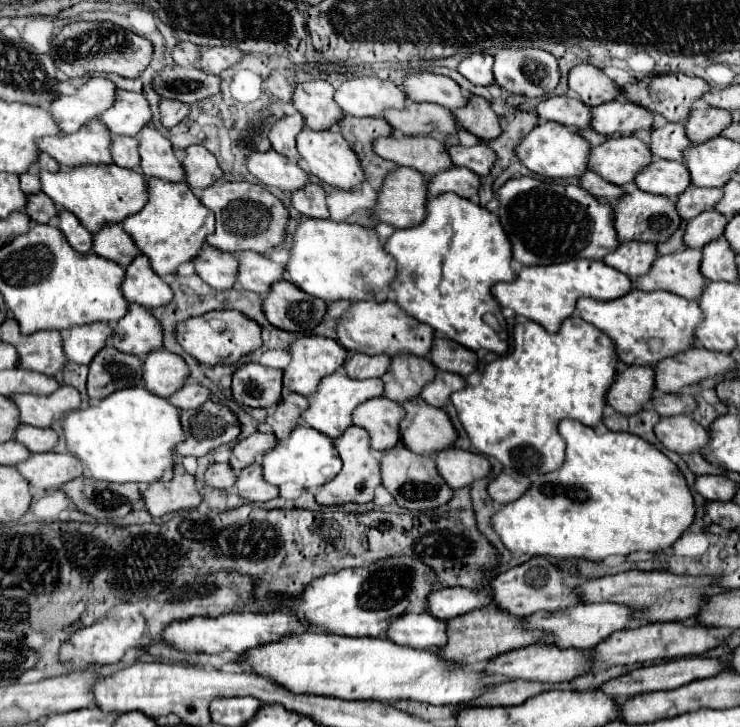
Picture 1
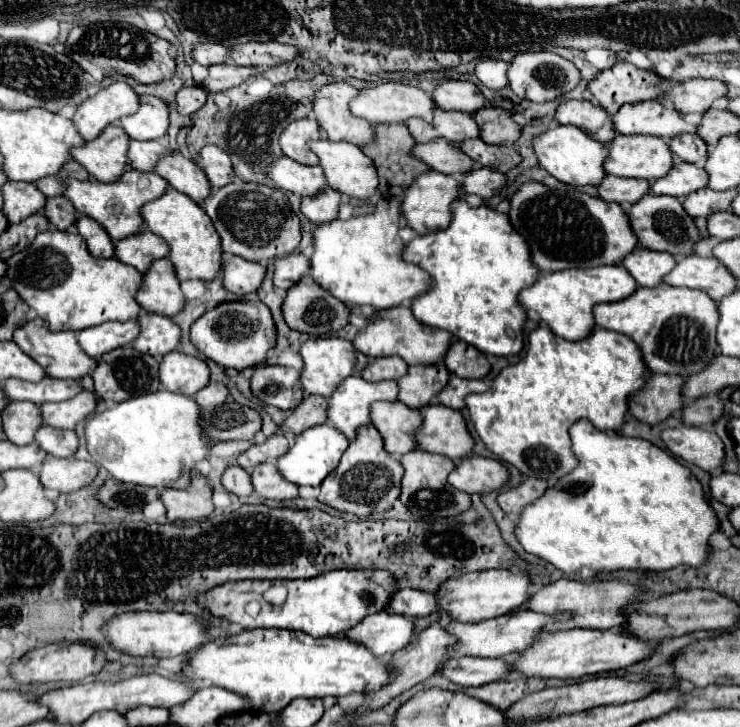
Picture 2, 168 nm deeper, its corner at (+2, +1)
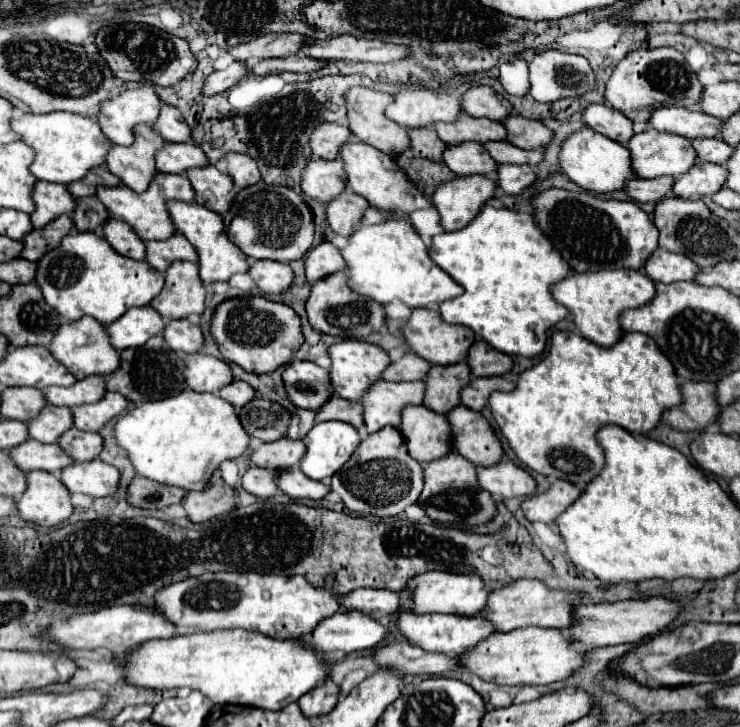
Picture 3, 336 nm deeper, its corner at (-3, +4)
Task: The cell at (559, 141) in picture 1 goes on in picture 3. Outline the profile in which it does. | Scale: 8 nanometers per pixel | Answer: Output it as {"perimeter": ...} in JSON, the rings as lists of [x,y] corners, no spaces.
{"perimeter":[[[584,127],[578,133],[572,133],[560,149],[560,167],[562,173],[570,177],[570,181],[574,181],[576,185],[580,185],[582,189],[590,191],[590,193],[608,193],[608,191],[618,191],[626,185],[628,179],[634,177],[632,169],[630,169],[630,153],[626,147],[614,143],[612,139],[598,135],[596,131]]]}

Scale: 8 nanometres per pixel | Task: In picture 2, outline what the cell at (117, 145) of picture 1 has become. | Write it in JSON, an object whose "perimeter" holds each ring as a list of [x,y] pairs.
{"perimeter":[[[131,140],[129,144],[129,168],[141,170],[141,172],[153,172],[157,162],[169,154],[171,150],[163,146],[163,142],[151,140],[151,142],[137,142]]]}

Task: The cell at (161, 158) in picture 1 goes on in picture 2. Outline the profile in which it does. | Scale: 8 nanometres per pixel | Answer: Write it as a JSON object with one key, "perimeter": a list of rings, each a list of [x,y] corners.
{"perimeter":[[[171,152],[167,160],[161,160],[155,172],[163,176],[171,188],[187,194],[197,204],[203,204],[203,200],[211,194],[211,184],[205,172],[179,152]]]}

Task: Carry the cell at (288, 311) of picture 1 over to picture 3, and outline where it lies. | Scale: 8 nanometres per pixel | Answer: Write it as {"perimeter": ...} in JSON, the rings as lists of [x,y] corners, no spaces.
{"perimeter":[[[342,271],[332,273],[312,285],[310,297],[306,299],[306,313],[310,325],[316,331],[342,339],[366,339],[370,333],[376,333],[378,327],[384,323],[382,305],[350,291],[346,285],[346,275]]]}

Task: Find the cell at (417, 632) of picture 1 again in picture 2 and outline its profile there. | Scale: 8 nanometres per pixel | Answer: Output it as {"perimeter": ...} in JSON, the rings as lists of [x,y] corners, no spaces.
{"perimeter":[[[385,610],[367,616],[365,620],[349,628],[349,632],[345,632],[345,638],[367,646],[375,656],[395,654],[411,642],[413,622],[407,616]]]}

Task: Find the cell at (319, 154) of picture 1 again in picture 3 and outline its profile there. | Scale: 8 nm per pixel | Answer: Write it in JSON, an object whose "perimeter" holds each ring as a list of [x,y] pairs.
{"perimeter":[[[346,141],[340,149],[340,159],[344,161],[344,171],[346,171],[346,185],[362,195],[372,207],[382,209],[382,211],[392,211],[398,209],[402,213],[410,213],[414,209],[424,209],[430,207],[430,199],[426,199],[422,193],[414,189],[414,185],[406,179],[404,171],[396,165],[396,161],[390,155],[384,155],[382,151],[360,143],[360,141]]]}

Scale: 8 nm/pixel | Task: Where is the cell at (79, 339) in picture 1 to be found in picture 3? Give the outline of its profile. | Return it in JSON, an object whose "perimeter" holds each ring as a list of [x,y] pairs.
{"perimeter":[[[146,305],[128,309],[120,319],[104,325],[104,329],[110,337],[110,345],[122,351],[128,347],[142,347],[150,337],[162,333],[164,325],[164,319]]]}

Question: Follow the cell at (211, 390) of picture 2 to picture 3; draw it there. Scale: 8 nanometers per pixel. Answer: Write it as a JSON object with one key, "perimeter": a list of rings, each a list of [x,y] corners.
{"perimeter":[[[234,379],[230,385],[226,385],[224,389],[220,389],[218,395],[224,401],[230,401],[234,407],[242,407],[242,405],[246,405],[254,397],[254,389],[248,383]]]}

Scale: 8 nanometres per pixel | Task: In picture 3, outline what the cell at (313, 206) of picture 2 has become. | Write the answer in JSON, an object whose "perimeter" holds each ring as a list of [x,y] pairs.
{"perimeter":[[[344,189],[336,199],[326,203],[326,221],[334,229],[334,233],[348,237],[354,227],[358,227],[368,205],[370,203],[364,197],[352,193],[350,189]]]}

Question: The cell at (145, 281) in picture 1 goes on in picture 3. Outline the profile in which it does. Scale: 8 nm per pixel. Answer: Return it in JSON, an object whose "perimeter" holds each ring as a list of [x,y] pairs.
{"perimeter":[[[174,261],[166,271],[166,283],[150,307],[160,313],[164,321],[184,319],[192,313],[204,311],[204,289],[198,277],[198,265],[190,261]]]}

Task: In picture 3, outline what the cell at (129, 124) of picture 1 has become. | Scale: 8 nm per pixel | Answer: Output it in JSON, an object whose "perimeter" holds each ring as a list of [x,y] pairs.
{"perimeter":[[[162,103],[158,121],[152,127],[154,131],[160,133],[160,137],[164,137],[166,141],[186,141],[190,137],[190,127],[186,125],[180,109],[176,109],[174,105]]]}

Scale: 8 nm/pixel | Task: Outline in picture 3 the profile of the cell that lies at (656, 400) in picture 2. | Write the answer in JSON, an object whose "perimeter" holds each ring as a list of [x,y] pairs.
{"perimeter":[[[686,381],[680,385],[682,403],[662,413],[662,421],[672,429],[700,431],[718,417],[718,403],[714,399],[714,383]]]}

